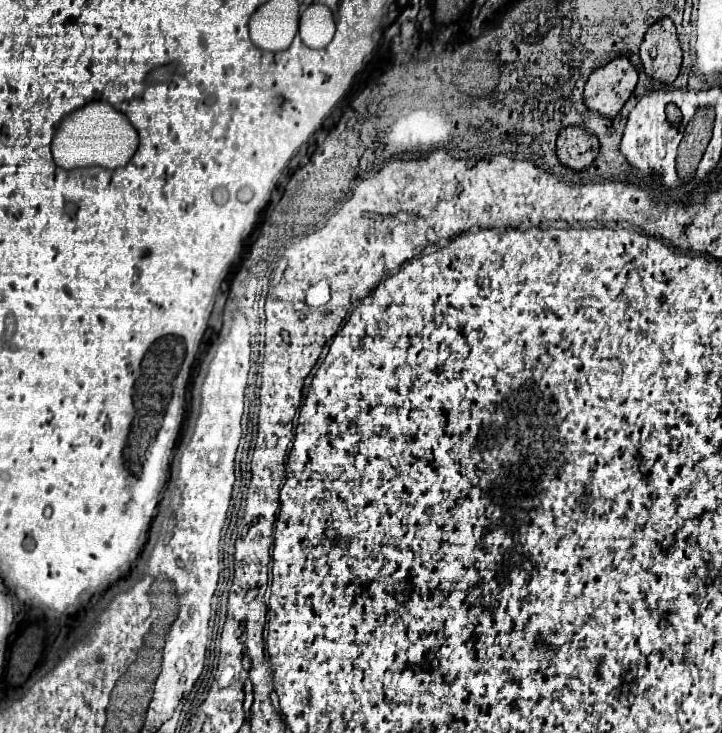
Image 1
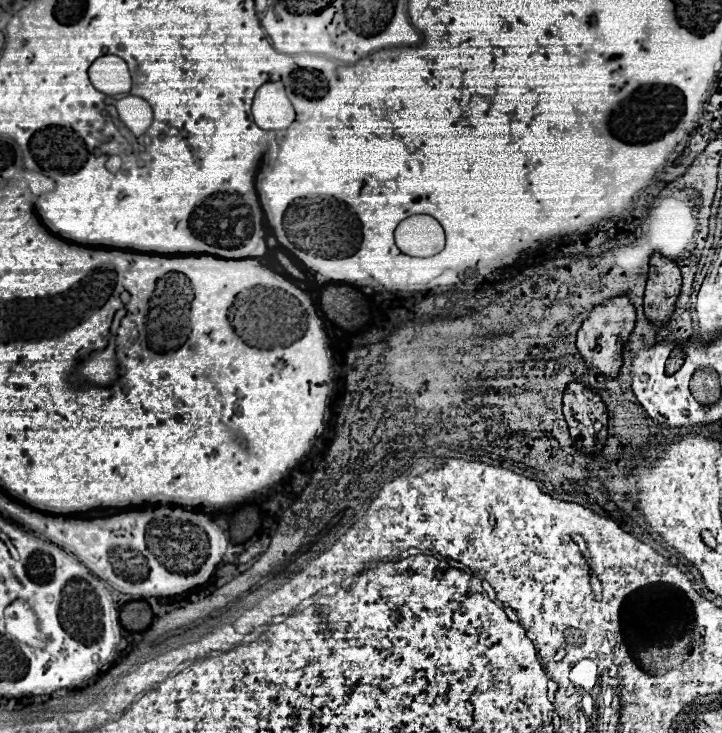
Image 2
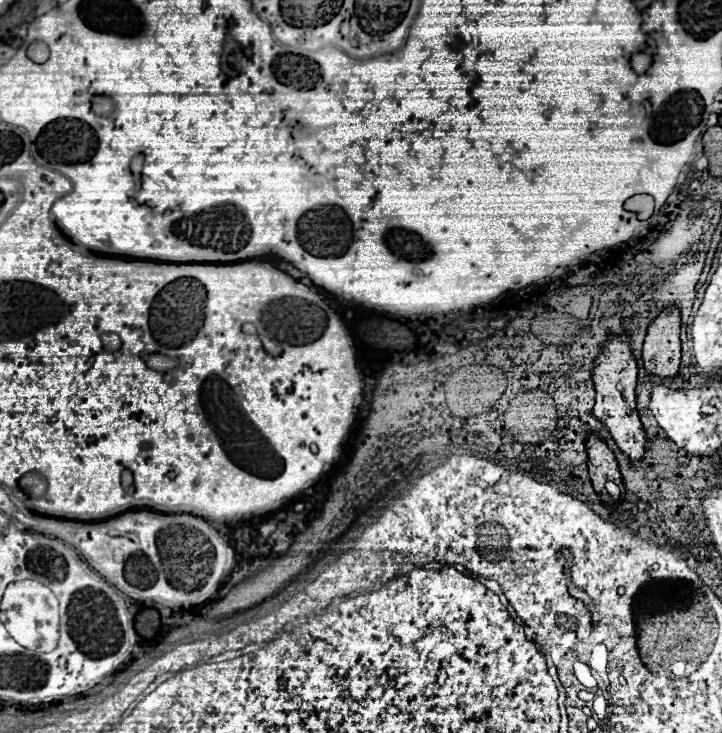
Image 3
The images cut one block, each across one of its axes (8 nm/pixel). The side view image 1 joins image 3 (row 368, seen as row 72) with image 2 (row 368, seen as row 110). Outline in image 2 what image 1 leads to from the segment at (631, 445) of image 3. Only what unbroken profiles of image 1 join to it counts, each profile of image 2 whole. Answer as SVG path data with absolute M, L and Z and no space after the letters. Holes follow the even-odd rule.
M618 296L618 298L602 302L602 304L596 304L592 308L590 316L582 322L582 326L578 330L576 346L578 346L584 362L588 366L596 368L600 374L614 378L622 366L622 348L628 342L634 322L636 322L636 310L628 296Z

